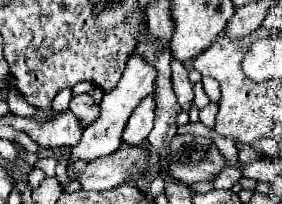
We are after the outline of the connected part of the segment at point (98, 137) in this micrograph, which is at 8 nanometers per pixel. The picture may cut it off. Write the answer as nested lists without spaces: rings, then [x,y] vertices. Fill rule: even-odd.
[[[135,52],[129,62],[127,62],[127,68],[123,72],[123,78],[119,80],[117,88],[107,92],[101,100],[101,116],[95,120],[95,124],[87,126],[83,130],[83,136],[79,140],[77,146],[71,148],[71,162],[75,160],[93,160],[93,158],[101,158],[101,156],[107,156],[107,154],[113,154],[119,144],[121,144],[121,134],[127,126],[127,120],[131,116],[131,112],[135,110],[135,106],[149,94],[155,92],[155,76],[157,76],[157,70],[153,66],[153,62],[149,62],[143,54]]]

